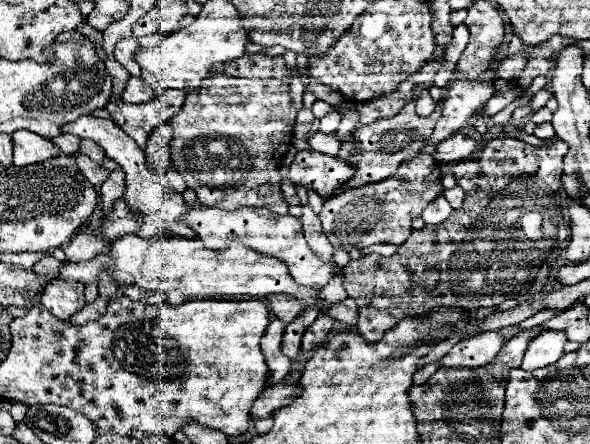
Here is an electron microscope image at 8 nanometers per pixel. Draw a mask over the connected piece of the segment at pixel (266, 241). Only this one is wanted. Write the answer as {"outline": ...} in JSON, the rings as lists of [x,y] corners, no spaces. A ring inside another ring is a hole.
{"outline":[[[192,207],[190,211],[184,213],[182,221],[196,231],[198,239],[204,243],[204,247],[212,251],[224,251],[230,241],[240,241],[246,247],[254,249],[256,253],[276,257],[288,265],[288,271],[292,279],[298,285],[306,287],[324,287],[330,277],[334,275],[334,269],[320,261],[306,245],[304,235],[302,235],[302,223],[300,219],[292,215],[276,215],[270,213],[268,209],[252,209],[252,207],[238,207],[234,211],[224,211],[218,207]]]}

